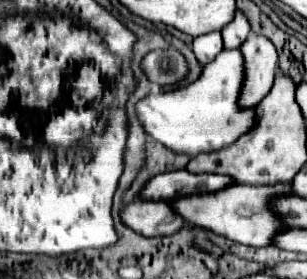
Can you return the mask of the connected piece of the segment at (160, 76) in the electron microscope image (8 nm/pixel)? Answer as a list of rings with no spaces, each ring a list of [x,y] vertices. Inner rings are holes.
[[[173,47],[167,51],[151,51],[143,59],[143,69],[149,75],[151,83],[159,87],[175,85],[187,77],[187,61]]]

